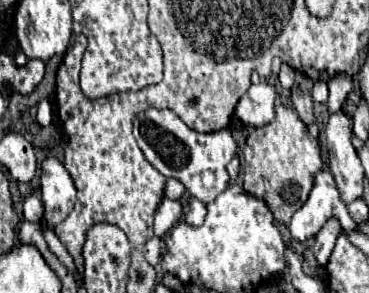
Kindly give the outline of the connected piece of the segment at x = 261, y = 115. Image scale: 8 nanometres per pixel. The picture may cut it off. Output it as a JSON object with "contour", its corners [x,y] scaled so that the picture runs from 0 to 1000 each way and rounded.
{"contour":[[[678,294],[678,307],[645,341],[634,403],[661,430],[715,430],[743,403],[743,294]]]}

